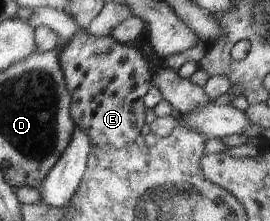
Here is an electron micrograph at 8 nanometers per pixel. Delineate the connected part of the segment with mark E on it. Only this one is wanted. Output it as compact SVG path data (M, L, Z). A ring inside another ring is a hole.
M83 32L70 38L70 42L59 53L60 66L63 66L64 78L67 82L68 92L71 94L71 116L75 124L82 126L90 140L98 146L114 146L122 148L134 143L144 126L146 104L144 94L150 89L150 66L140 50L132 48L130 44L118 42L111 34L98 37Z

